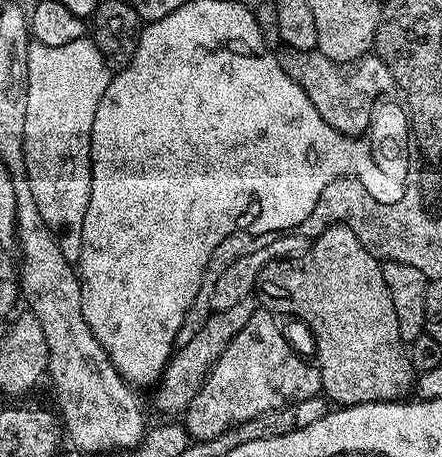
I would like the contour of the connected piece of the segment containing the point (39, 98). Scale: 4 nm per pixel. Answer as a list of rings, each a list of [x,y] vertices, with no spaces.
[[[87,36],[70,43],[62,43],[62,47],[50,47],[39,43],[28,46],[24,166],[28,172],[30,191],[34,191],[34,203],[38,203],[42,219],[46,219],[46,227],[50,227],[58,247],[62,247],[62,255],[66,255],[66,259],[73,263],[79,262],[82,255],[82,219],[86,219],[86,207],[90,203],[92,182],[90,139],[94,127],[94,111],[98,111],[98,103],[102,103],[102,95],[106,95],[109,80],[108,60]]]

